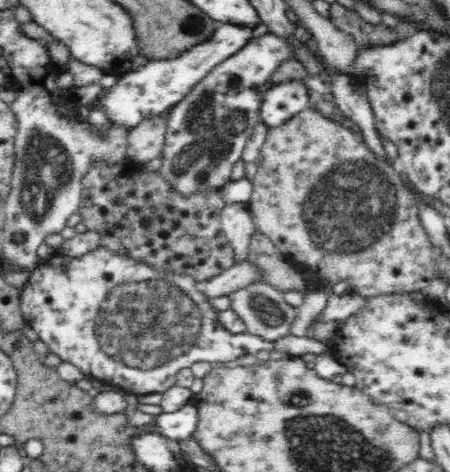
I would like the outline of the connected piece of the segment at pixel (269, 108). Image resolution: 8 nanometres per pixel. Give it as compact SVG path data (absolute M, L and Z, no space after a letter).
M291 80L266 90L260 117L268 128L277 128L308 109L309 88L301 80Z

